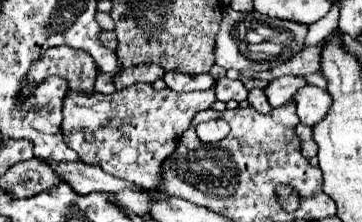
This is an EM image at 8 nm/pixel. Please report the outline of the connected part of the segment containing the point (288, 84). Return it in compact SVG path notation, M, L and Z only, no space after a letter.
M282 76L282 78L276 78L276 80L268 82L268 86L264 88L264 94L268 98L268 104L272 108L276 108L276 106L286 104L292 98L294 90L300 90L302 86L306 86L306 80L304 78Z

